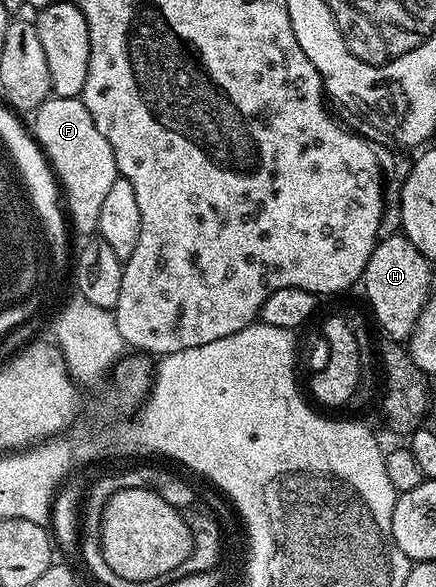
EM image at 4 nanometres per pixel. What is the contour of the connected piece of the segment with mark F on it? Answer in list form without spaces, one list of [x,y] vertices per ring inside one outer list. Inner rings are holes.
[[[49,96],[48,100],[43,101],[39,109],[35,110],[34,117],[34,138],[59,182],[71,228],[76,228],[80,233],[95,234],[102,203],[118,176],[110,143],[106,143],[102,131],[98,131],[90,111],[86,111],[80,97]]]

